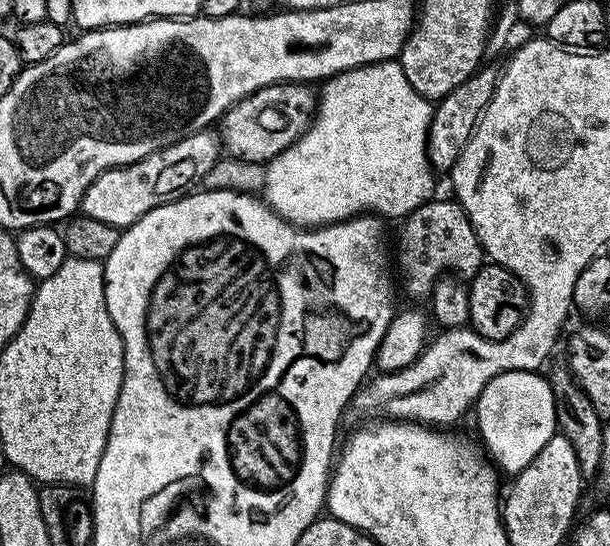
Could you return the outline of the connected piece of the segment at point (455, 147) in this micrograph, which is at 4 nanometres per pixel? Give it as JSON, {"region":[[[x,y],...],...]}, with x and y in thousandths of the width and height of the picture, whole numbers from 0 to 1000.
{"region":[[[802,117],[792,119],[779,128],[774,139],[767,139],[767,147],[761,147],[761,154],[748,154],[748,161],[741,161],[741,168],[734,168],[734,176],[716,181],[698,266],[705,302],[711,306],[713,313],[736,315],[744,310],[748,293],[761,278],[767,256],[784,231],[784,220],[790,214],[792,201],[807,183],[816,139],[815,126],[808,128]]]}

